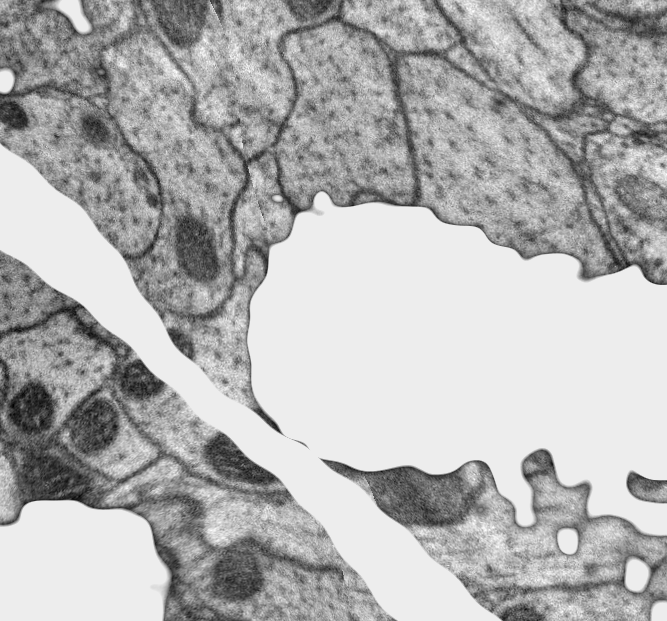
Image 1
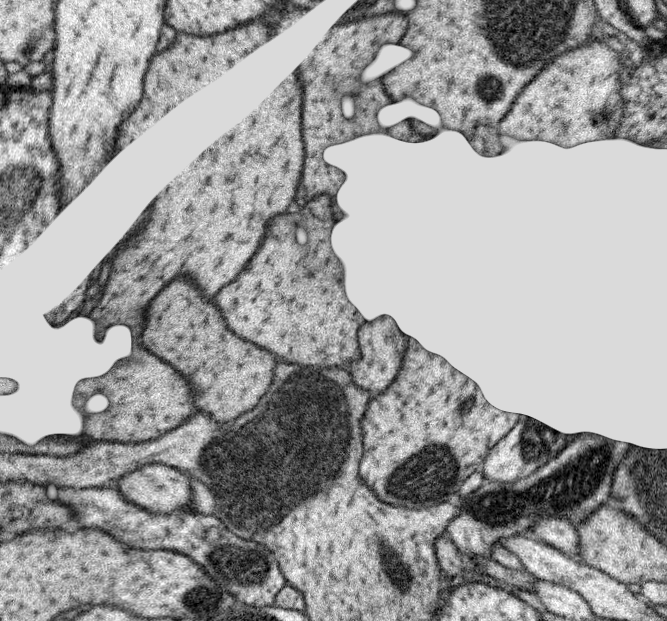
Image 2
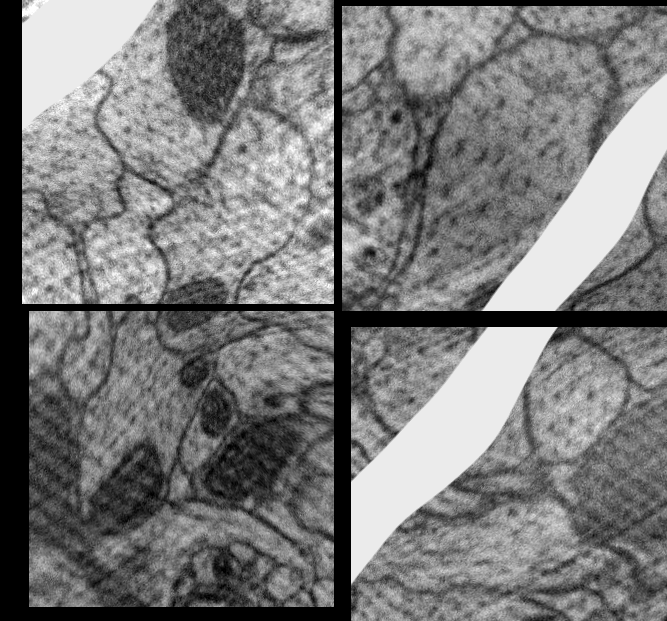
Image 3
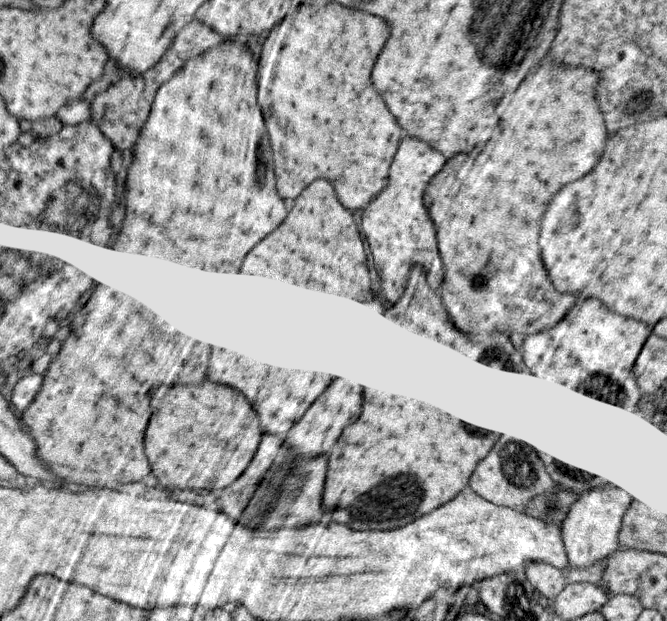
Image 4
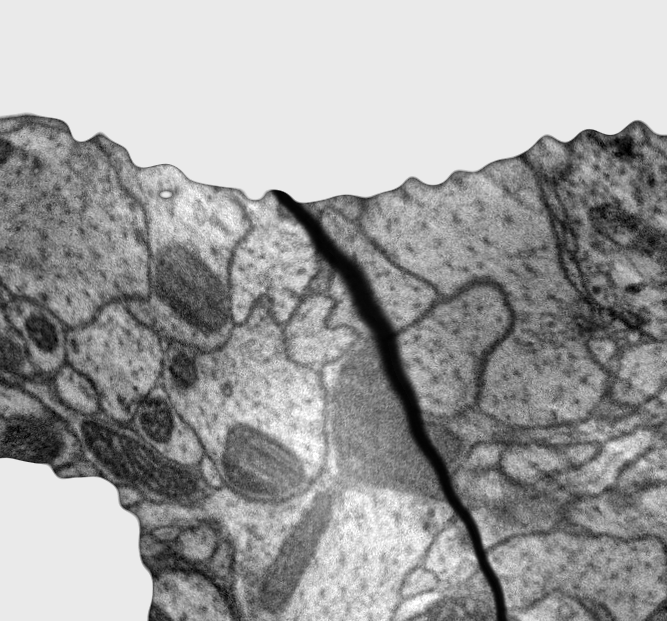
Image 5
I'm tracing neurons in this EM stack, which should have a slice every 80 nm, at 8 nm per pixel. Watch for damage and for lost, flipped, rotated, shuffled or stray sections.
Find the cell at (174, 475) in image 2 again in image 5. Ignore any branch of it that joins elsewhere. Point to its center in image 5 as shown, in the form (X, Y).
(521, 465)

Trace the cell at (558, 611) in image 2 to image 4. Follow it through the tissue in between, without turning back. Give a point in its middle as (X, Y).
(579, 598)

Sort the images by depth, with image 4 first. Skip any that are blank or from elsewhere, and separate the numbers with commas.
4, 1, 3, 5, 2

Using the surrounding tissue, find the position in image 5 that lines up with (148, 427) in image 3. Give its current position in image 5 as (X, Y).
(236, 425)

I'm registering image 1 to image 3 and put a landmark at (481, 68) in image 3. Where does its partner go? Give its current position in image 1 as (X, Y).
(504, 101)

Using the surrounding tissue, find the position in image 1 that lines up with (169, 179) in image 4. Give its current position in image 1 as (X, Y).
(535, 177)

